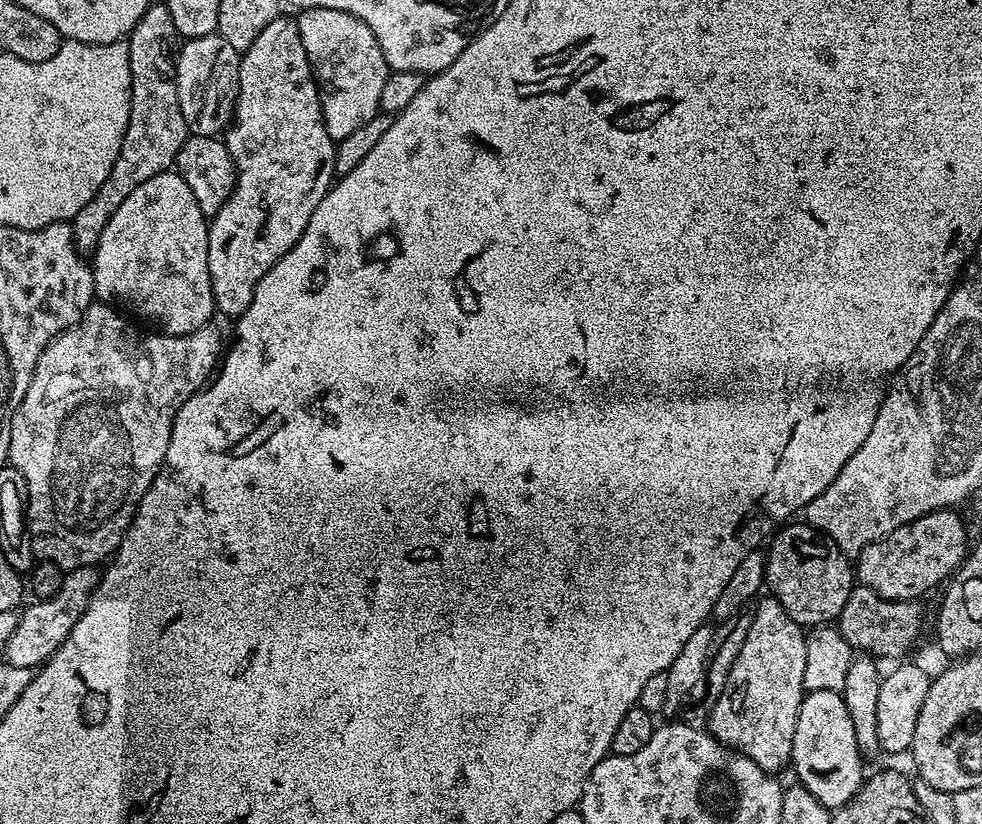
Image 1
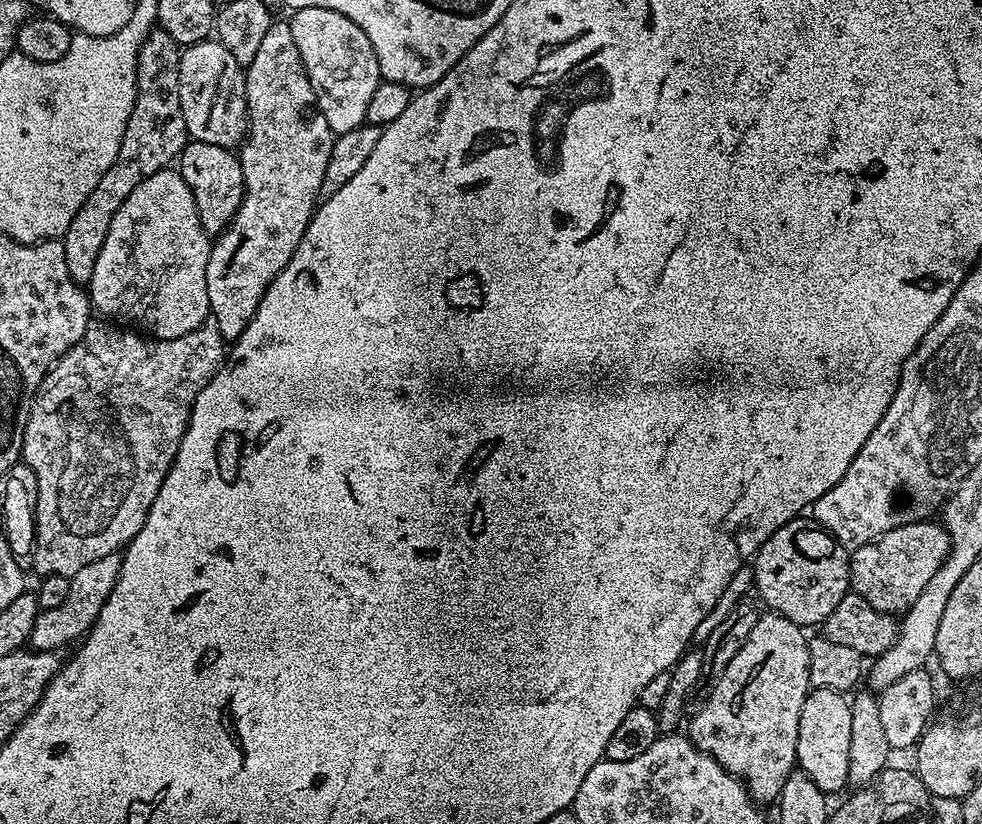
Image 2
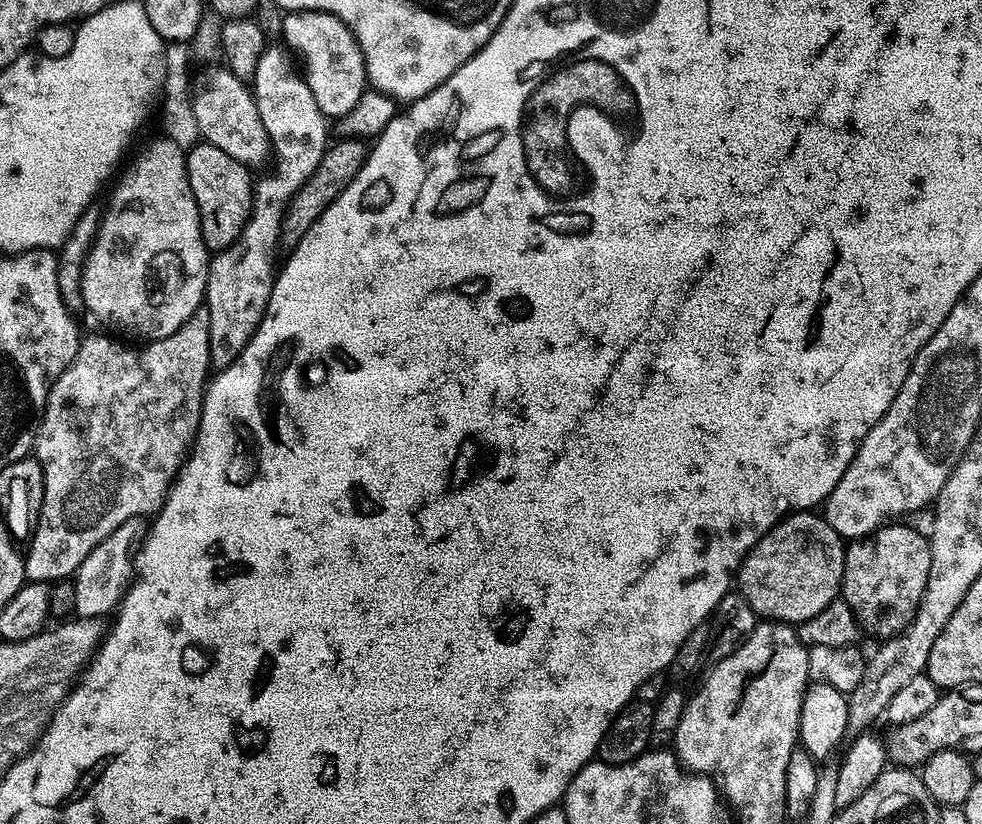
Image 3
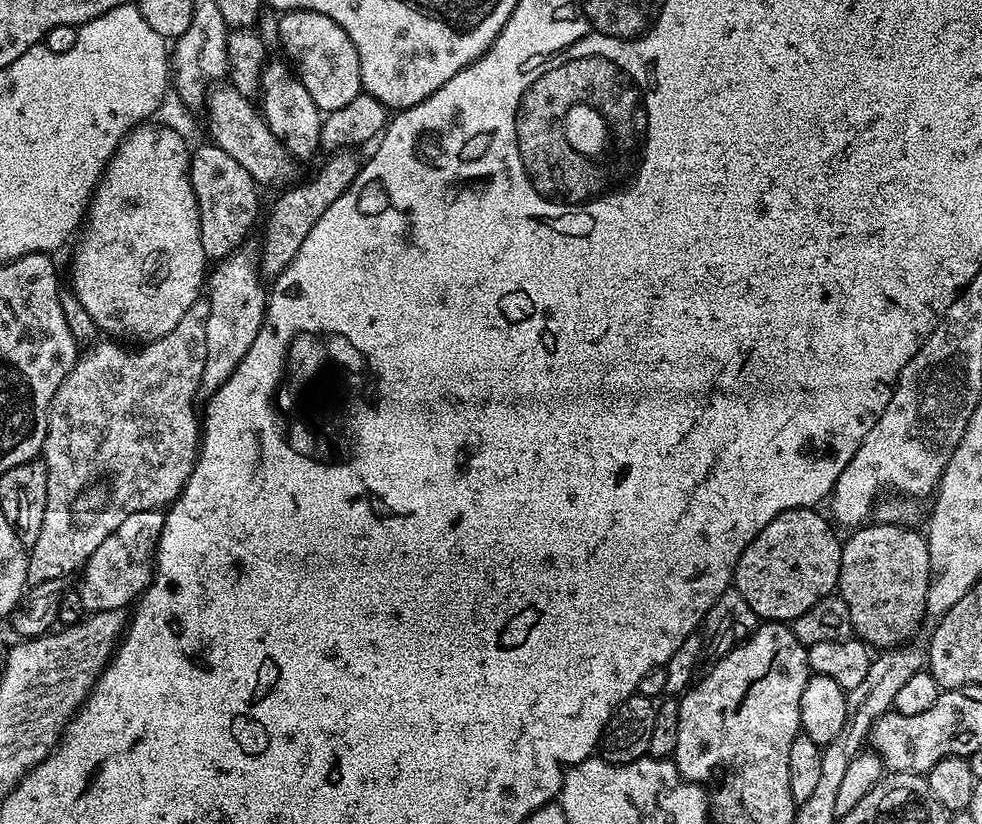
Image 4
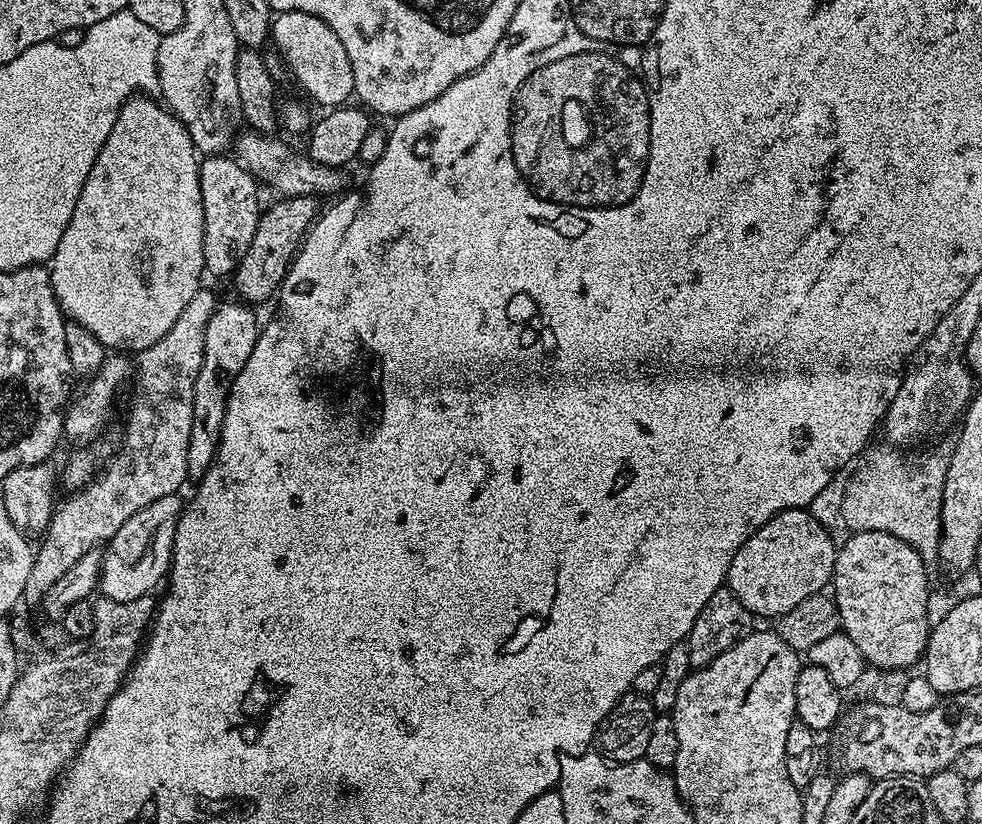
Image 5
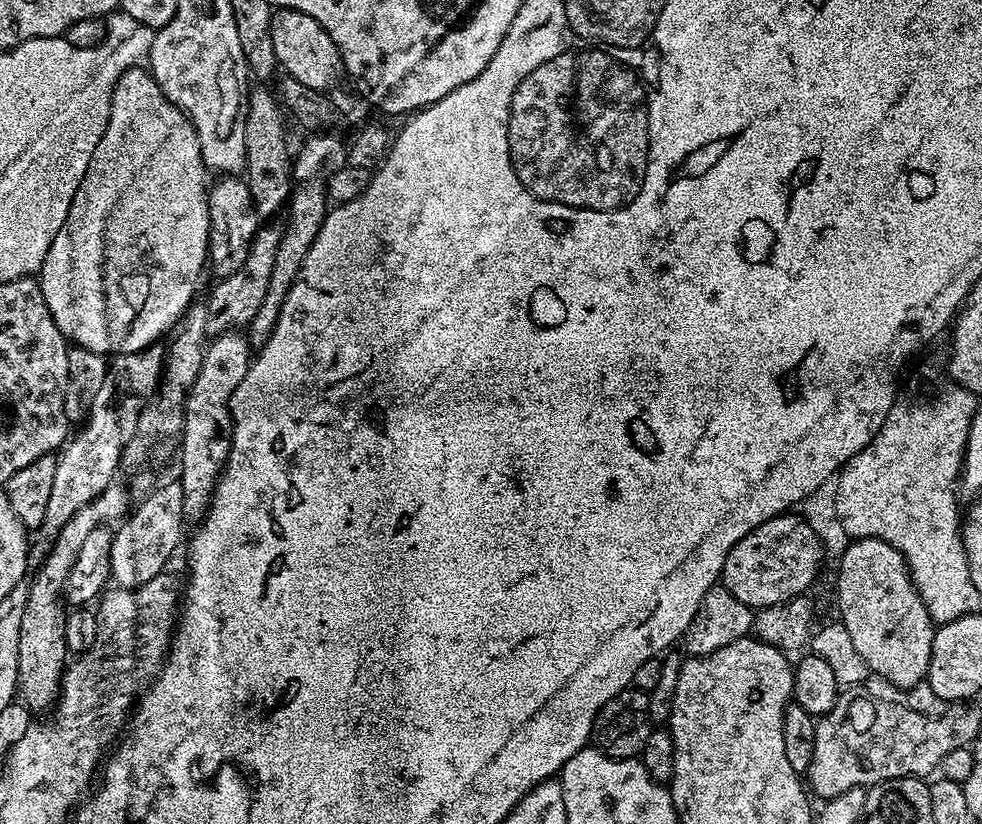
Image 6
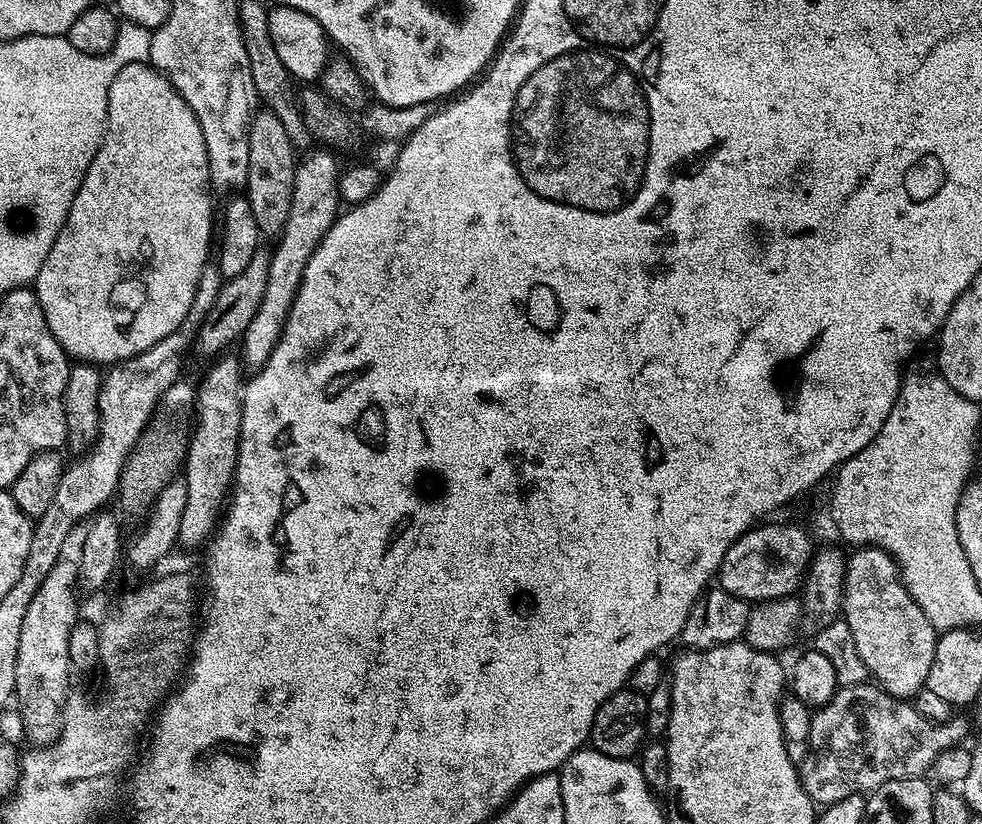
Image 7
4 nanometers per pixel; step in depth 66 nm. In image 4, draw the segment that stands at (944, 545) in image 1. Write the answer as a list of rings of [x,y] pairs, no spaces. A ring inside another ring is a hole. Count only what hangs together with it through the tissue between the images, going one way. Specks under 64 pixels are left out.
[[[872,522],[855,529],[849,535],[852,537],[843,541],[838,595],[850,610],[853,633],[873,649],[896,648],[911,641],[916,627],[926,620],[930,550],[927,539],[916,530]]]

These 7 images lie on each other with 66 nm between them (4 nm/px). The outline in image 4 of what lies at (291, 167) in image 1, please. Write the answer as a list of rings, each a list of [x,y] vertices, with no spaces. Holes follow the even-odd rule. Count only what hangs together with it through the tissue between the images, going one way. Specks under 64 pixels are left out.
[[[269,62],[264,65],[264,73],[260,79],[262,101],[264,100],[262,115],[268,123],[268,129],[287,148],[289,156],[293,158],[312,156],[320,148],[322,113],[314,98],[310,98],[306,86],[300,83],[299,76],[287,63],[284,64]],[[245,243],[244,247],[219,261],[213,268],[216,269],[213,272],[211,269],[206,280],[210,314],[206,318],[206,366],[202,370],[199,390],[199,395],[204,398],[214,395],[230,378],[230,374],[238,370],[242,358],[246,358],[246,350],[250,350],[254,338],[258,338],[258,330],[266,322],[264,311],[268,309],[270,299],[260,275],[255,243]]]

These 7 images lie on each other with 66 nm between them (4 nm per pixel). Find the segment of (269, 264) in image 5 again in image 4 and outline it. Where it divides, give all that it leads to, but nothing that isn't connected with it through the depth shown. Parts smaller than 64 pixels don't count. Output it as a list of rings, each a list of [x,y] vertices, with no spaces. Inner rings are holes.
[[[336,150],[331,153],[332,156],[312,178],[300,184],[297,188],[288,186],[283,189],[284,192],[280,198],[273,204],[272,210],[268,214],[268,221],[264,224],[264,241],[258,244],[258,263],[260,266],[260,275],[264,278],[275,278],[280,276],[286,266],[298,254],[298,246],[306,242],[306,234],[310,234],[310,226],[342,198],[342,194],[352,185],[356,175],[360,173],[362,163],[361,153],[356,150]]]

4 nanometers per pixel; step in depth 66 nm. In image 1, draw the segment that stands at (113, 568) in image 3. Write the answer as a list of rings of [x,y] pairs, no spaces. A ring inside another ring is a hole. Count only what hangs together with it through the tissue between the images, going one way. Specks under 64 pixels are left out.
[[[95,567],[71,569],[62,582],[62,590],[54,594],[54,598],[36,600],[25,612],[18,615],[18,626],[14,626],[14,634],[2,649],[3,663],[15,668],[39,669],[44,661],[56,653],[56,647],[65,640],[78,618],[88,606],[89,598],[100,581],[99,571]]]

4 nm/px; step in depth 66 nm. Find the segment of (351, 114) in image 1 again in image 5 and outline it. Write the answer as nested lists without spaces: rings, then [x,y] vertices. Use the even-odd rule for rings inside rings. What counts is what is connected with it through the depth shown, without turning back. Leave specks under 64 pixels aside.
[[[277,12],[270,40],[273,45],[276,43],[293,78],[321,104],[321,109],[344,106],[353,99],[354,74],[350,70],[350,58],[346,58],[346,46],[342,46],[342,38],[322,18],[305,12]]]

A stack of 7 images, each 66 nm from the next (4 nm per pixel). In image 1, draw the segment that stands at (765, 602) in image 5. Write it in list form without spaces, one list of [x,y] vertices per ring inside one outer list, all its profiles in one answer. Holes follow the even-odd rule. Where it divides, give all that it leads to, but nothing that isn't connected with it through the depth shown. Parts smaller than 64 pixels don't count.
[[[788,522],[766,548],[764,582],[767,591],[801,626],[828,626],[839,617],[854,587],[854,568],[829,536],[807,522]]]

